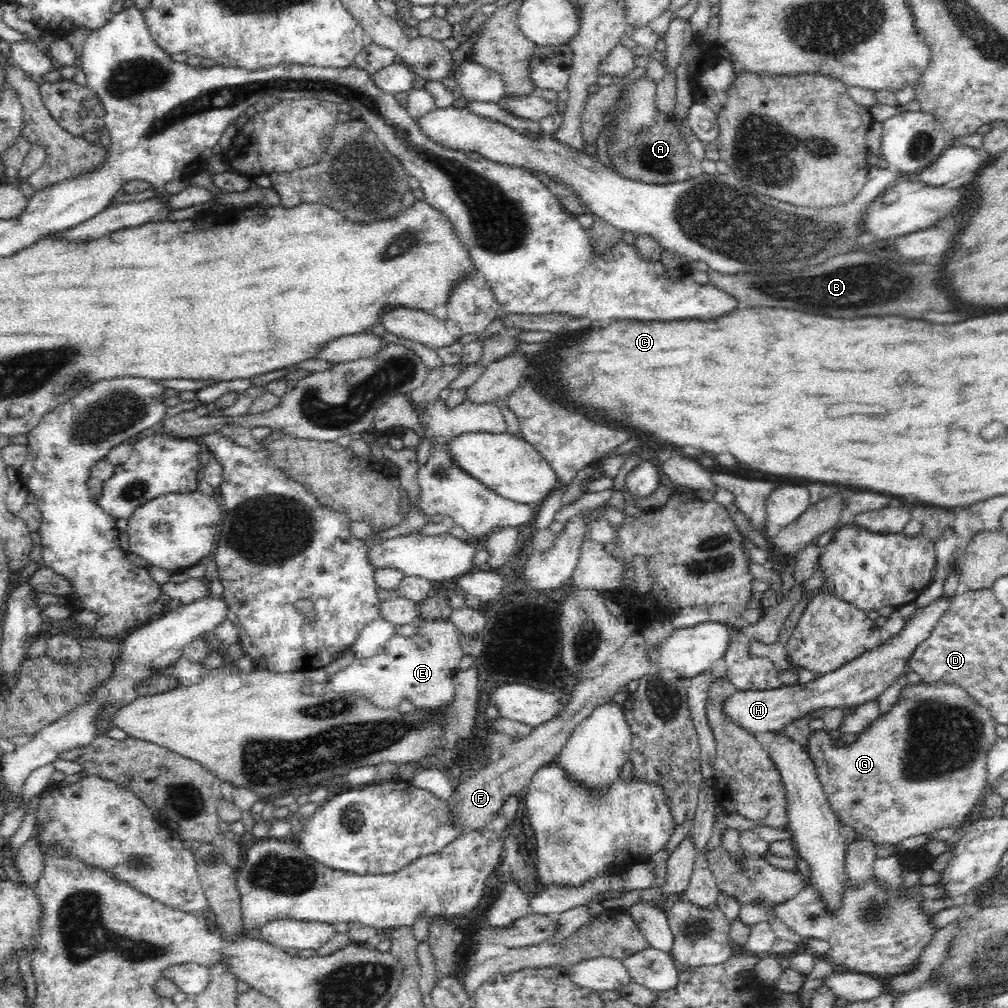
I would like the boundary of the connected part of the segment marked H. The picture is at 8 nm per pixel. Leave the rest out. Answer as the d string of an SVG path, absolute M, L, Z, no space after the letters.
M939 597L932 604L916 609L914 615L906 620L906 625L892 638L884 638L878 648L864 652L852 662L840 666L834 672L820 675L807 684L782 686L773 690L737 691L726 703L721 705L728 718L739 724L744 730L756 735L759 732L778 732L784 730L790 722L804 716L823 713L825 710L852 710L864 703L877 701L883 692L892 686L900 674L907 671L907 665L913 653L938 625L940 617L950 608L952 597Z

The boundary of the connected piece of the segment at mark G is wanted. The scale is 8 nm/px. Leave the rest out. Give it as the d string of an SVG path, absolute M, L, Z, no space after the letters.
M920 683L914 686L906 685L898 701L894 703L890 711L881 714L874 722L871 722L861 733L857 735L857 740L849 745L842 743L832 743L827 733L828 728L822 730L812 730L808 736L808 753L810 759L814 760L818 780L822 783L824 794L829 800L829 805L833 813L837 816L839 822L854 828L855 834L861 836L864 840L871 840L876 844L898 844L906 838L920 836L920 834L929 834L940 828L952 828L959 831L966 827L971 818L980 809L984 798L984 788L989 784L987 755L988 750L996 744L998 735L996 735L996 721L992 720L992 715L986 708L981 707L972 699L962 688L954 684L938 683Z

